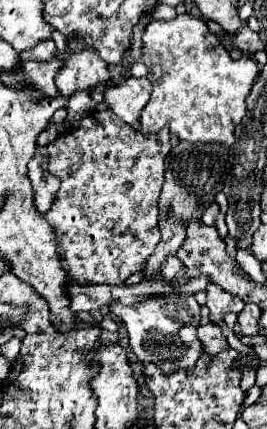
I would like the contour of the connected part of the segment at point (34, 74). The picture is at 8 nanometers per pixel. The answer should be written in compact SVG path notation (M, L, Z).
M49 59L49 61L23 61L23 67L21 71L25 73L25 77L35 85L39 87L41 93L45 95L57 95L57 85L55 85L55 77L57 77L57 71L61 71L61 61L59 59Z

